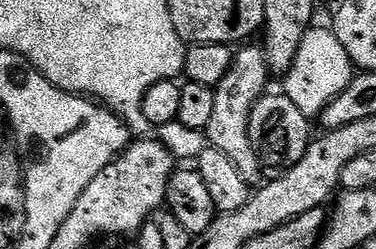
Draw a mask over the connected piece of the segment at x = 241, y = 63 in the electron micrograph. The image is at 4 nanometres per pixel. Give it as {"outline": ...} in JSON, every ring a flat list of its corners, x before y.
{"outline":[[241,44,233,52,230,71,226,71,222,83,214,87,216,90,214,111,206,130,206,136,208,136,207,144,211,148,222,151,222,155,226,155,226,159,230,159,230,163,234,163,238,171,242,171,242,179,246,179,248,186,256,187,262,181,260,178,262,166,250,143,248,124,250,123,250,111,254,111,254,103,258,103,258,99,263,97,269,88,270,74,263,48,259,44,252,44]]}

